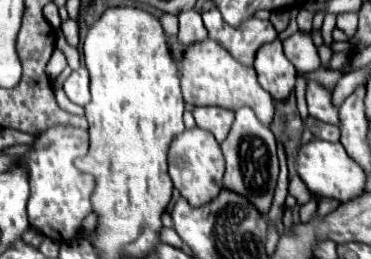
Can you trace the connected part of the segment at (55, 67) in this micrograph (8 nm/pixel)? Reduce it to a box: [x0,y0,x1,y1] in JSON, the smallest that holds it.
[47,49,67,79]

